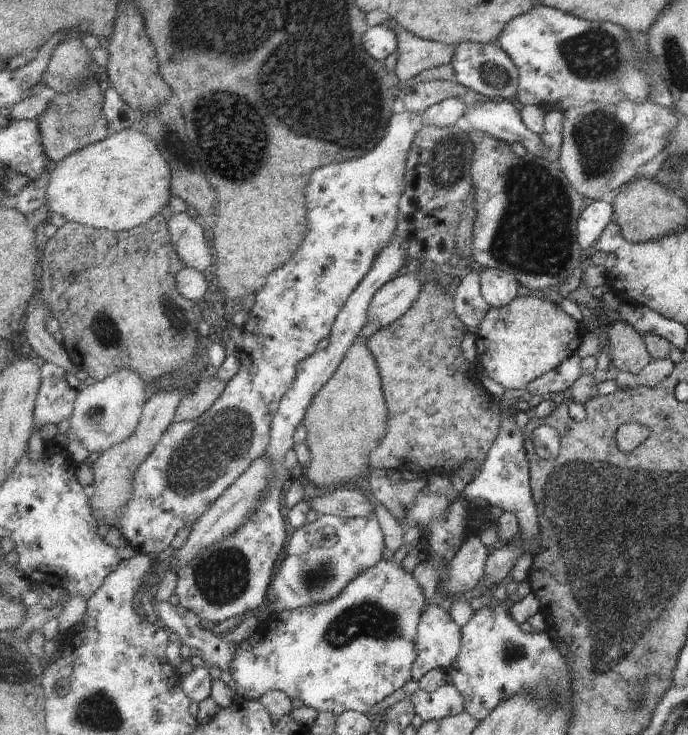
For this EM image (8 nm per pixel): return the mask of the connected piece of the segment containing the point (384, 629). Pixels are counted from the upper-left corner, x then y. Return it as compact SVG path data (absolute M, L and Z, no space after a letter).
M381 560L377 566L372 566L369 570L366 570L363 574L360 574L351 582L349 586L343 592L339 598L333 598L329 602L323 602L323 604L315 604L315 606L305 606L305 608L299 608L299 610L285 610L285 612L274 612L263 622L259 622L253 634L244 641L241 641L235 652L235 662L233 662L233 668L230 670L230 674L234 681L238 683L239 690L238 696L245 697L249 700L261 699L264 694L269 691L281 691L285 692L289 698L293 700L298 699L303 705L311 706L318 712L325 711L339 716L344 712L357 711L363 714L370 715L371 710L383 702L385 698L389 698L391 694L395 694L397 690L401 690L405 684L411 682L412 668L416 664L417 660L417 634L421 622L421 616L425 612L425 606L429 604L426 599L424 591L421 590L421 586L417 582L413 573L407 572L403 566L397 564L395 560Z

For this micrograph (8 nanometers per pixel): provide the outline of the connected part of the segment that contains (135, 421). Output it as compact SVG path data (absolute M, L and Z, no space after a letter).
M124 367L119 372L107 376L105 380L86 381L79 393L73 416L70 418L70 427L63 439L79 440L94 458L125 442L141 422L148 401L145 398L148 388L147 382L140 374Z

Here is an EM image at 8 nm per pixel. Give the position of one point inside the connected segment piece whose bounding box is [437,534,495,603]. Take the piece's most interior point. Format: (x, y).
(468, 566)

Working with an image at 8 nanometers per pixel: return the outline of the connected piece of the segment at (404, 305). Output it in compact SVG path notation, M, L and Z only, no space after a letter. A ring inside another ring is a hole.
M417 272L392 278L371 299L368 308L368 324L375 323L385 328L407 314L417 300L422 282Z

